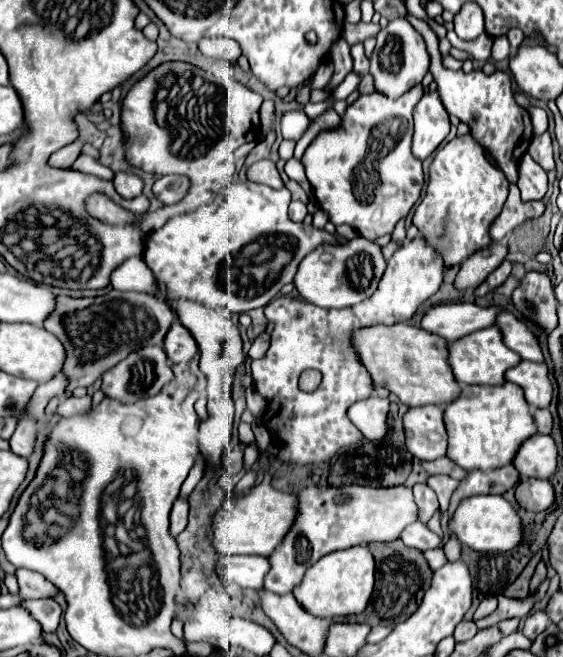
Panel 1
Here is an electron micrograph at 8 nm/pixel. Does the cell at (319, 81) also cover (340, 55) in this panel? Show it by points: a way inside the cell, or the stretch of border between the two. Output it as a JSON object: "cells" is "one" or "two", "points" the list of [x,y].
{"cells":"two","points":[[326,90],[326,87],[328,87],[328,85],[330,84],[330,81],[332,80],[334,74],[334,66],[332,65],[332,62],[328,59]]}

